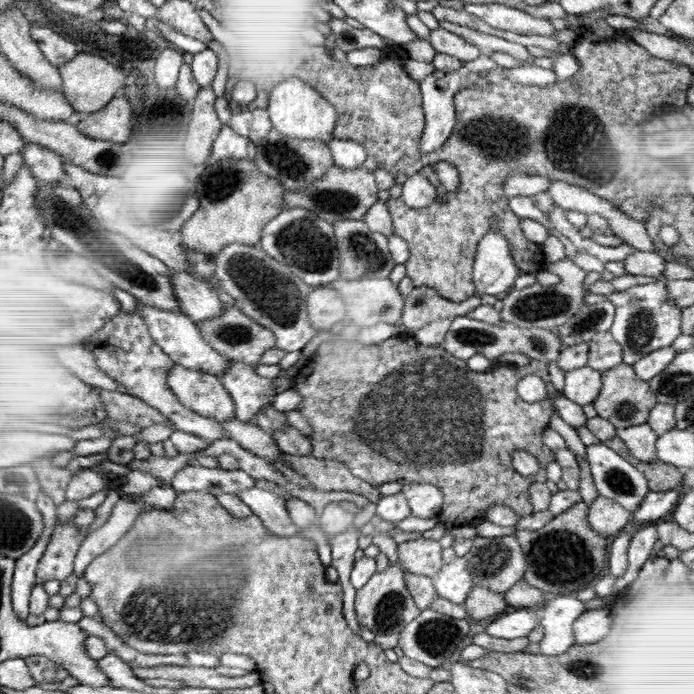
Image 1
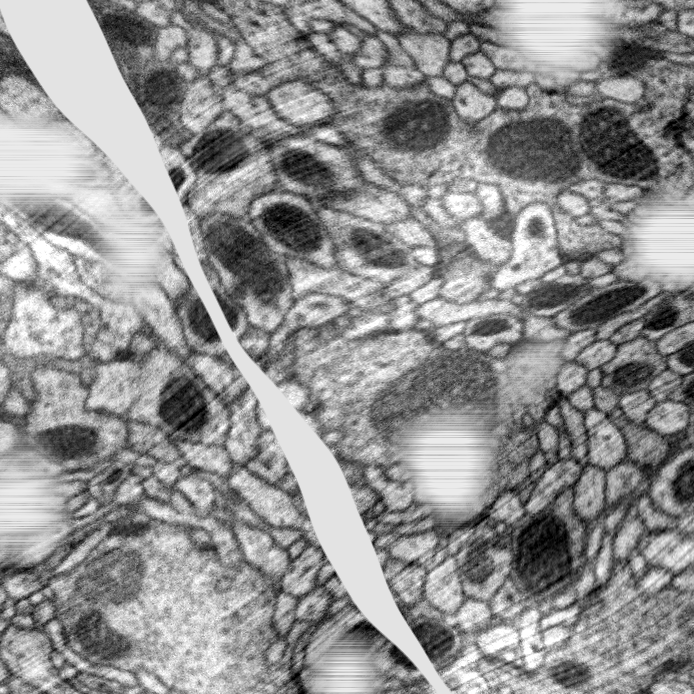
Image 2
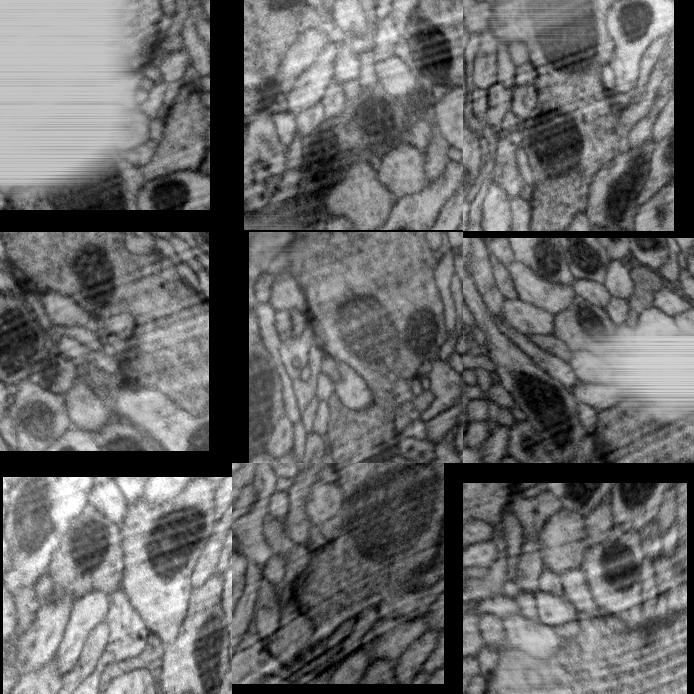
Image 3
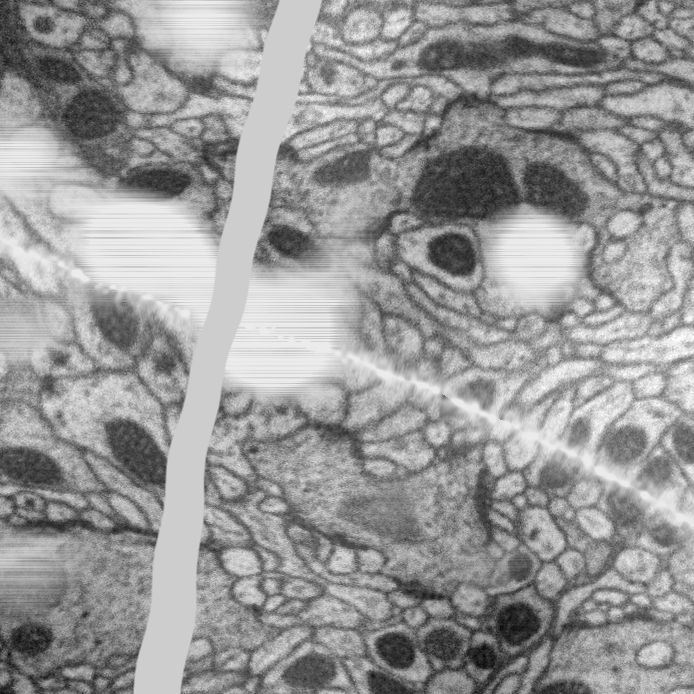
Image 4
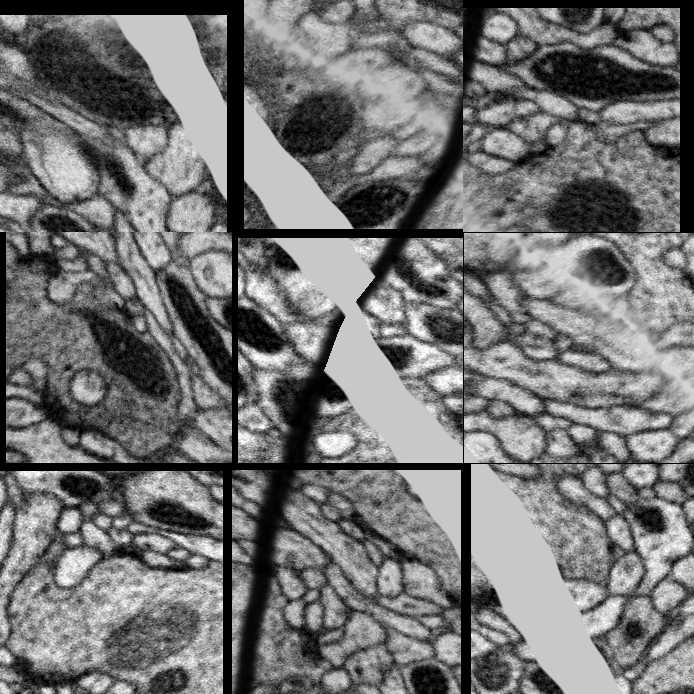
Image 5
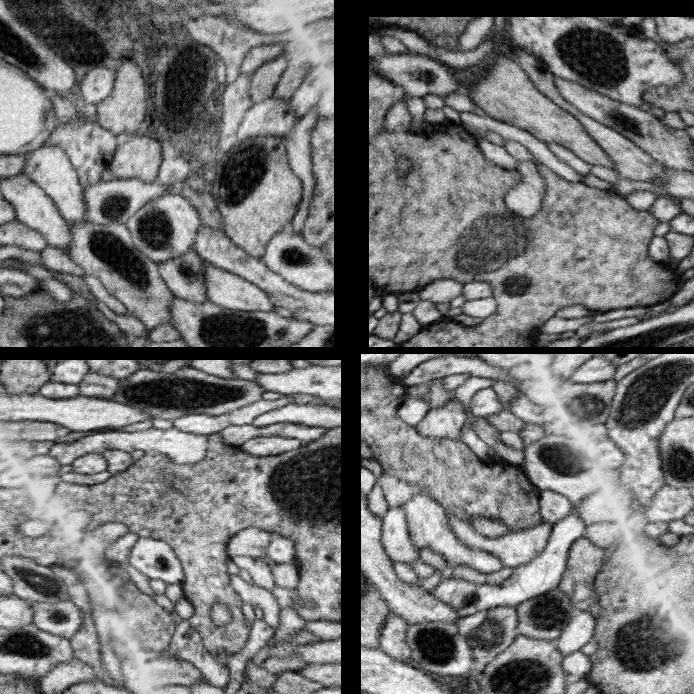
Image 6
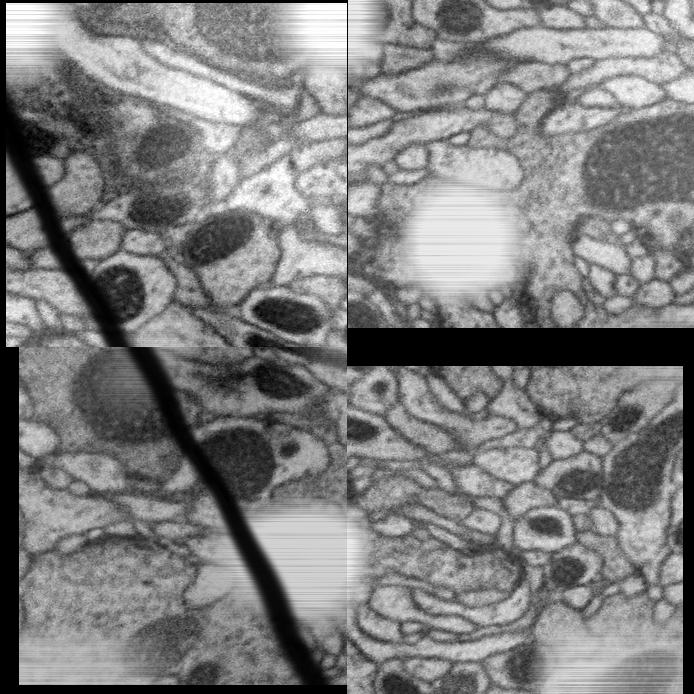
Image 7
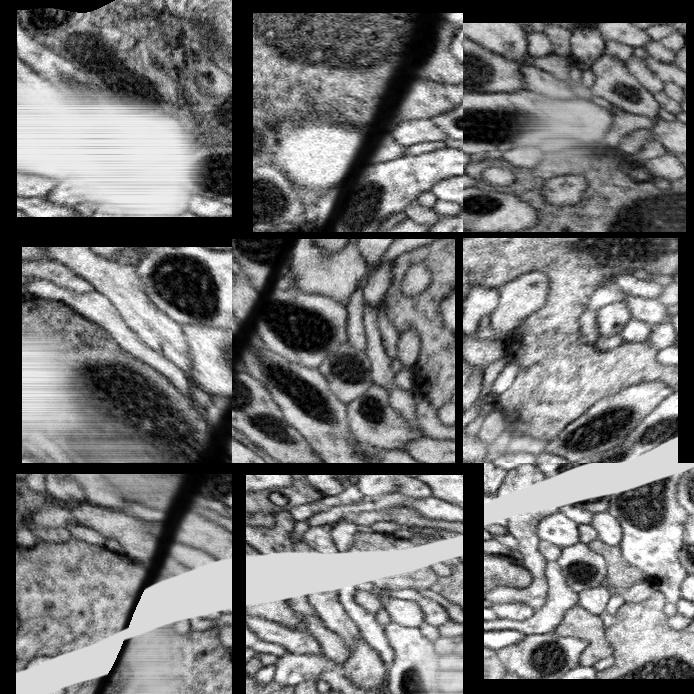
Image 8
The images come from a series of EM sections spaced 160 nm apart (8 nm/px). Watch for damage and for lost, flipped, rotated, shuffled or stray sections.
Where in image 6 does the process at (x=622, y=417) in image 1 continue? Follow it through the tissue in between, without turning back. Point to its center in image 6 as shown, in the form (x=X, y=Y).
(x=592, y=403)

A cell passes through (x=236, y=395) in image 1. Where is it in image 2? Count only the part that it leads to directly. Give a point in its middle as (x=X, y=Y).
(x=243, y=438)

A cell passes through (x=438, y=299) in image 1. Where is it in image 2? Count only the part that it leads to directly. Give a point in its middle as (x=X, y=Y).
(x=444, y=312)

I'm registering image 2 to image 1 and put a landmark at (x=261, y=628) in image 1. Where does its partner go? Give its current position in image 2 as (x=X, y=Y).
(x=194, y=664)

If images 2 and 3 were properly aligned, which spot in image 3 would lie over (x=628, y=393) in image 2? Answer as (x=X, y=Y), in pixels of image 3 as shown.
(x=606, y=315)

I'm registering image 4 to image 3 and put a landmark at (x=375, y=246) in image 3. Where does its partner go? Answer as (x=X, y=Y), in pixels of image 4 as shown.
(x=116, y=602)

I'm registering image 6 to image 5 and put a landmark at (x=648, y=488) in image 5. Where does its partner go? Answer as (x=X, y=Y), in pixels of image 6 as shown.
(x=558, y=429)

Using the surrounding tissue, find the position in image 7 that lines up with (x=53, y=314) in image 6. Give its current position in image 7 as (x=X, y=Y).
(x=84, y=356)

